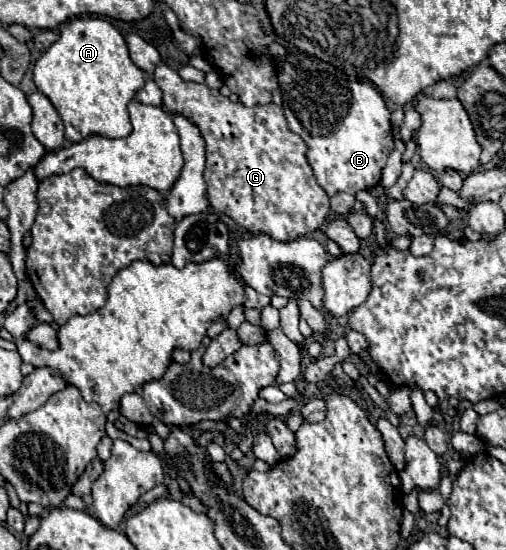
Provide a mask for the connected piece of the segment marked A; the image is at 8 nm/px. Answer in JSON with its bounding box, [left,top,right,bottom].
[33,18,145,142]

